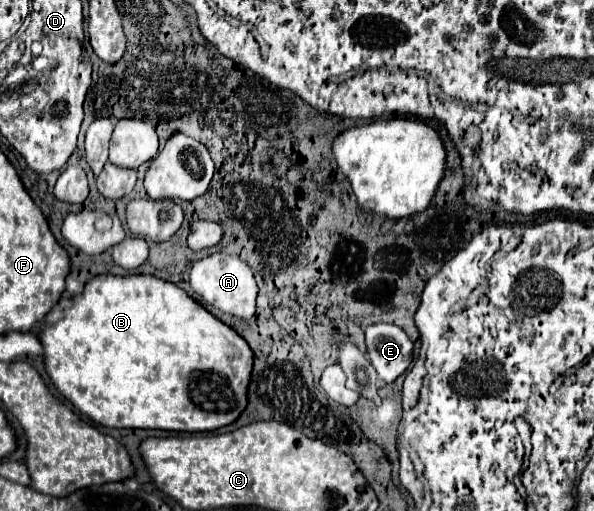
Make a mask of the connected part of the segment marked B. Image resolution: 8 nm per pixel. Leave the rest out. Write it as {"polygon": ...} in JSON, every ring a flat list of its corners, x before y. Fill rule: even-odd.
{"polygon":[[100,275,88,281,82,295,76,295,74,305,64,311,64,319,60,319,54,327,46,327,42,333,42,345,46,351,46,371,52,377,58,391,84,415,92,421,114,427,114,429,162,429,162,431,184,431,184,433,198,433,198,431,214,431,234,423,244,407,248,405,248,379,252,375,252,349,248,343,226,323,216,319,208,313,200,303,196,303,184,289,170,281,156,279,152,275]]}

